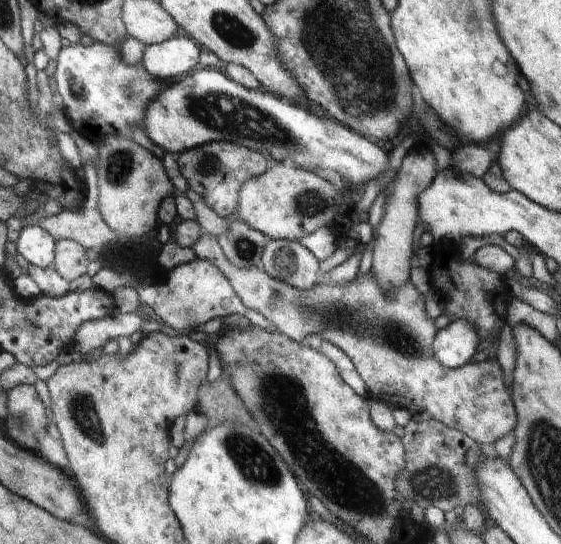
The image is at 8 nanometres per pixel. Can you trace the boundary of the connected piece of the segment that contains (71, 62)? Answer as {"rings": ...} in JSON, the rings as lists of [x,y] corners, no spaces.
{"rings":[[[97,41],[90,45],[79,43],[62,47],[54,74],[55,84],[57,84],[56,92],[63,98],[64,116],[73,129],[95,144],[109,136],[131,139],[135,127],[145,129],[145,118],[148,113],[148,106],[151,104],[151,98],[155,99],[160,91],[164,91],[166,86],[171,86],[179,78],[181,77],[171,80],[155,79],[145,69],[141,68],[140,63],[131,65],[123,61],[118,47]]]}

